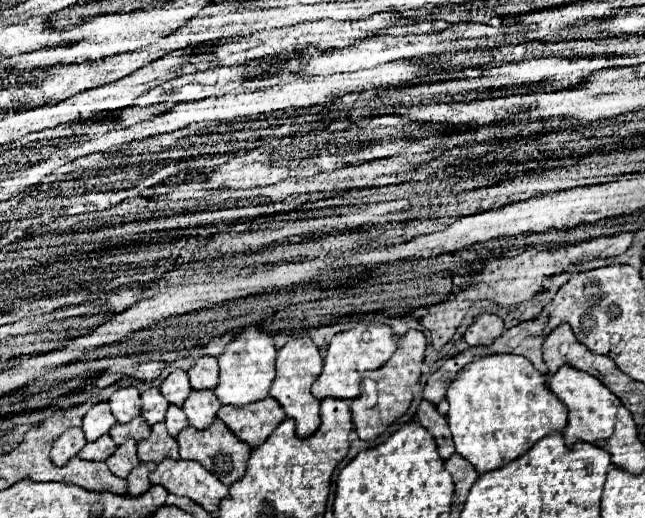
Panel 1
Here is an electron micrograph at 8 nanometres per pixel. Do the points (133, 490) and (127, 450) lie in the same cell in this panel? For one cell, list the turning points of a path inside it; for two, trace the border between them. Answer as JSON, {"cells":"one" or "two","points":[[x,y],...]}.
{"cells":"two","points":[[126,479],[128,477],[128,474],[132,471],[132,468],[135,468],[141,461]]}

